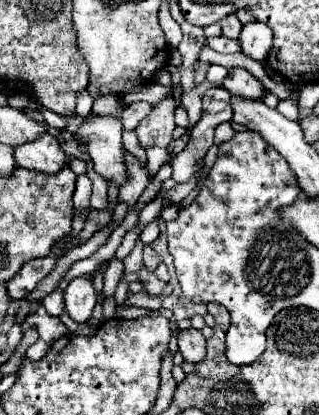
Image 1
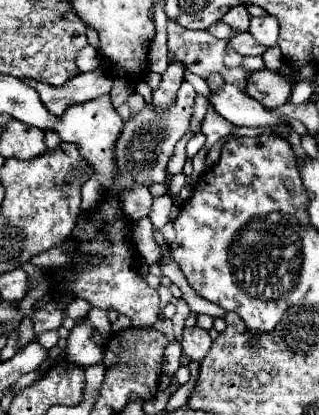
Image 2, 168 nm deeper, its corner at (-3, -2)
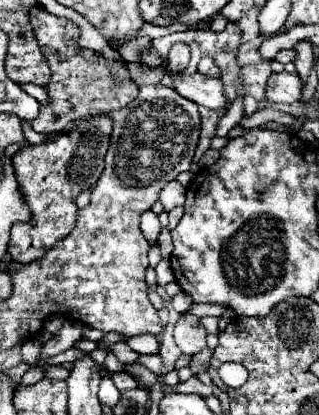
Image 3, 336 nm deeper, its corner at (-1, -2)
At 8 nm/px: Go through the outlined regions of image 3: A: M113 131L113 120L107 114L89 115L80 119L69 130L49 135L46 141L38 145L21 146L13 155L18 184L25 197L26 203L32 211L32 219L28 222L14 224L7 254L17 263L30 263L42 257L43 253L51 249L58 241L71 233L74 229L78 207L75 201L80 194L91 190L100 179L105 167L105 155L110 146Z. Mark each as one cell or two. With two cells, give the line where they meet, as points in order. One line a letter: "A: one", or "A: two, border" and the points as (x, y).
A: one

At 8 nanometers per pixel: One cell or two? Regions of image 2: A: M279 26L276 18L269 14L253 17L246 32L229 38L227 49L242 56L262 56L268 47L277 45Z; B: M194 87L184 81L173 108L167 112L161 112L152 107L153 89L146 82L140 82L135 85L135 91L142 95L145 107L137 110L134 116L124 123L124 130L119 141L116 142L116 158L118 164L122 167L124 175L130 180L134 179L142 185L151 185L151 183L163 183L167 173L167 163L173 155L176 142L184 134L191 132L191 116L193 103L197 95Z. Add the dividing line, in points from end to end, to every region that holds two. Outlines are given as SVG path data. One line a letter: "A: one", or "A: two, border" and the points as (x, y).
A: two, border (247, 30), (256, 40), (265, 48)
B: one

